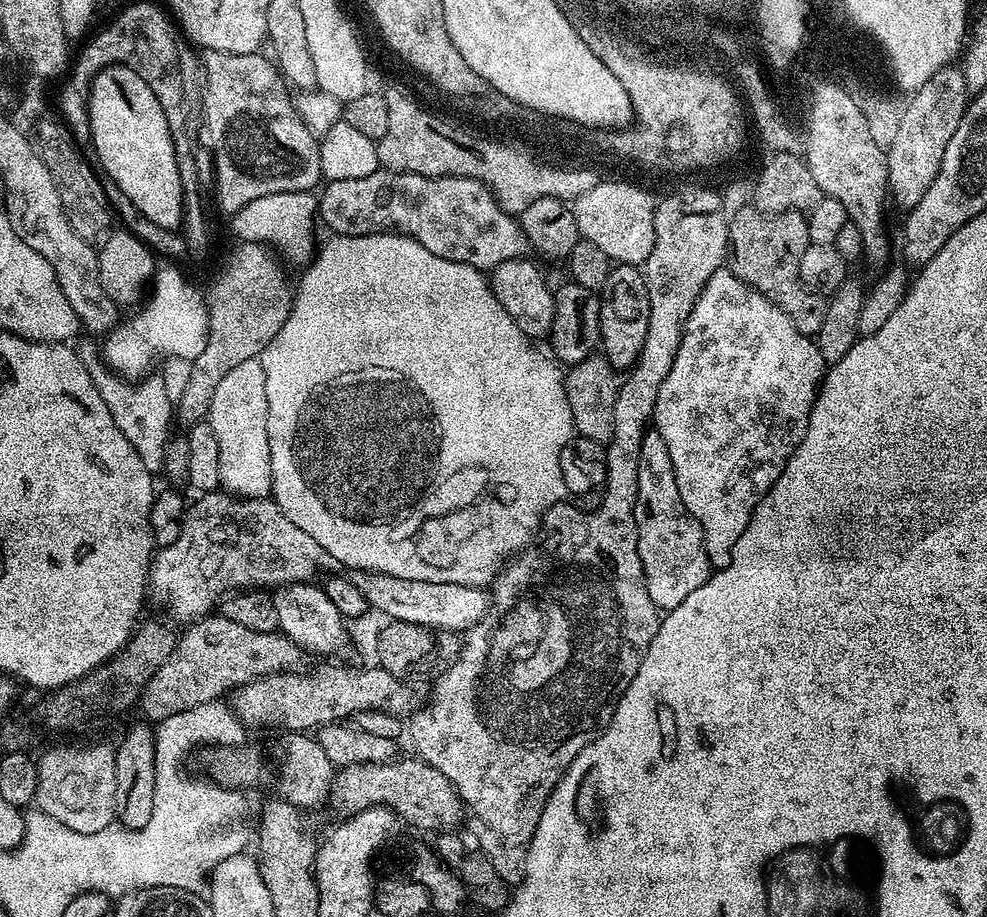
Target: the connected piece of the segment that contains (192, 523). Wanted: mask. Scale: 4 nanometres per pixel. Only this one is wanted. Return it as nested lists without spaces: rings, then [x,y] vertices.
[[[224,490],[206,492],[195,498],[193,504],[191,501],[187,505],[178,542],[160,548],[148,570],[151,599],[153,596],[158,603],[165,604],[183,622],[195,622],[209,615],[229,589],[279,590],[285,584],[303,584],[313,579],[319,564],[329,563],[330,557],[324,548],[306,530],[294,526],[271,498],[250,500]]]

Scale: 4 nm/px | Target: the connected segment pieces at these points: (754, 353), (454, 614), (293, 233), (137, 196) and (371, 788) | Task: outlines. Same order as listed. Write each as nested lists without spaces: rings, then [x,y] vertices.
[[[727,267],[718,269],[710,278],[710,282],[706,282],[696,300],[694,310],[690,310],[690,318],[684,323],[682,342],[678,346],[676,357],[672,359],[670,374],[666,374],[666,382],[662,382],[658,390],[654,430],[662,434],[662,442],[666,442],[666,450],[670,450],[670,462],[674,462],[674,478],[678,482],[678,494],[682,494],[682,503],[702,530],[704,549],[708,555],[708,563],[713,569],[719,570],[728,565],[734,542],[738,542],[738,538],[742,538],[742,534],[747,530],[756,503],[774,486],[786,462],[802,442],[825,371],[826,365],[815,339],[801,334],[798,326],[794,326],[794,322],[790,322],[790,318],[786,318],[786,314],[782,314],[782,310],[774,306],[774,302],[755,292],[748,284],[743,284]]]
[[[356,570],[351,573],[351,582],[355,588],[362,590],[369,609],[381,612],[389,621],[417,623],[438,623],[447,625],[469,624],[480,616],[484,609],[484,598],[480,593],[470,592],[464,588],[437,587],[434,582],[407,580],[401,576],[390,576],[387,572],[370,572]]]
[[[315,191],[283,192],[282,194],[266,194],[266,198],[254,198],[242,210],[231,213],[232,228],[236,232],[244,232],[245,241],[274,246],[281,257],[293,260],[304,266],[313,257],[312,219],[318,216],[318,196]]]
[[[112,64],[92,80],[88,90],[88,134],[90,148],[91,151],[96,151],[98,164],[100,159],[99,167],[110,174],[110,178],[114,178],[118,186],[122,186],[122,194],[126,194],[126,198],[130,198],[130,202],[138,206],[141,214],[150,218],[154,226],[179,229],[184,218],[184,191],[178,178],[178,162],[170,126],[158,98],[154,98],[154,90],[150,90],[141,76],[125,64]]]
[[[391,759],[386,764],[355,764],[339,769],[334,776],[334,796],[340,803],[340,808],[344,814],[361,812],[366,810],[367,806],[380,803],[392,812],[398,813],[402,819],[410,824],[418,825],[432,824],[441,832],[451,832],[459,829],[462,824],[462,817],[465,815],[464,804],[460,800],[460,795],[456,793],[455,786],[450,783],[444,774],[438,774],[432,770],[432,767],[426,766],[423,762],[406,761]]]

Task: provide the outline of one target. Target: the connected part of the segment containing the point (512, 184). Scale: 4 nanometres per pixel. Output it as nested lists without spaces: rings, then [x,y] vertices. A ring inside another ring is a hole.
[[[392,86],[389,92],[385,91],[383,97],[390,115],[386,134],[382,134],[376,145],[381,169],[423,176],[474,178],[490,188],[498,203],[513,214],[524,212],[526,206],[538,202],[538,198],[575,202],[582,194],[594,190],[596,183],[591,167],[555,168],[548,162],[534,164],[516,149],[476,139],[476,136],[458,130],[428,112],[420,112],[420,108],[405,99],[396,86]]]

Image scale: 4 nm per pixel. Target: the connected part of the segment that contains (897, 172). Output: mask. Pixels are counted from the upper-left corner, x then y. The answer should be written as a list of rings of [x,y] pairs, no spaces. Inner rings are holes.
[[[949,66],[938,70],[925,82],[923,92],[909,104],[903,105],[900,121],[896,124],[896,133],[892,141],[886,144],[888,161],[888,191],[890,200],[903,210],[911,210],[922,202],[922,194],[930,190],[930,182],[938,174],[938,166],[942,166],[942,154],[946,154],[946,146],[950,138],[954,138],[954,130],[958,130],[958,122],[962,122],[962,114],[967,108],[969,97],[966,93],[964,74],[959,67]]]

